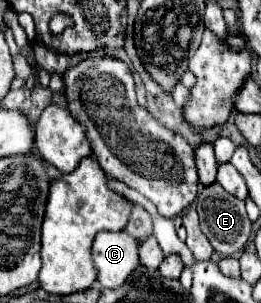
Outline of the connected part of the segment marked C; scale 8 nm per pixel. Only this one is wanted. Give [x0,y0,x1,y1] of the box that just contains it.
[91,231,139,287]

